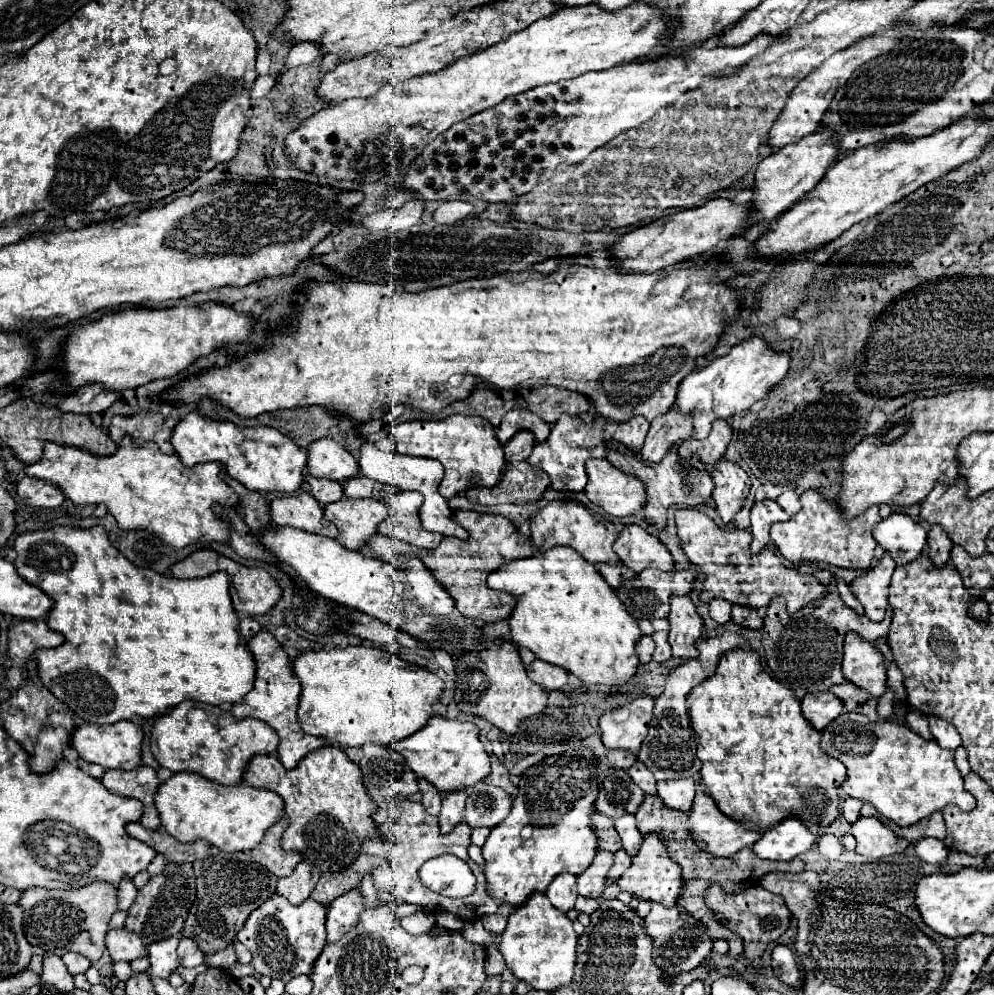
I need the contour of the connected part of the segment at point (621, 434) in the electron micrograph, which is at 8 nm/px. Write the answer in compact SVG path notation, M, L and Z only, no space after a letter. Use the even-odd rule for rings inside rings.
M632 418L625 424L603 422L603 438L623 444L627 450L640 452L649 428L650 423L645 418Z

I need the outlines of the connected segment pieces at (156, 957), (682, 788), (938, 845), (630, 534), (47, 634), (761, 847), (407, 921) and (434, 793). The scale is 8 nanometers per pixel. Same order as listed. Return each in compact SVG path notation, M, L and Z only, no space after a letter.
M165 938L165 940L149 946L151 974L155 974L159 978L169 978L175 972L175 968L179 966L177 944L179 944L177 938Z
M691 778L673 780L673 782L657 782L657 796L665 806L681 812L689 812L695 798L695 782Z
M935 838L915 842L913 848L915 848L917 856L919 856L921 860L929 862L929 864L941 864L941 862L947 858L947 854L949 854L947 846L945 846L941 840L935 840Z
M635 524L625 526L613 544L613 550L619 556L621 564L631 568L635 574L647 568L671 572L675 564L669 550L655 536L647 534L641 526Z
M15 620L9 630L9 658L25 674L25 664L35 650L57 648L63 642L63 634L53 632L45 620Z
M787 818L763 832L763 836L753 844L753 852L767 860L793 860L811 850L815 842L817 837L801 824L799 818Z
M417 912L411 916L401 918L401 926L409 932L409 934L425 934L427 930L431 930L435 916L431 912Z
M423 778L419 780L419 790L421 790L421 796L423 796L421 802L423 802L427 814L437 816L439 810L441 810L441 794L439 794L439 790L433 784L425 782Z

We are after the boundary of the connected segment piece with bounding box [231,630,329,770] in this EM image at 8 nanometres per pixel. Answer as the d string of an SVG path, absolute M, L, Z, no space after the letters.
M261 630L257 636L251 638L249 650L257 662L255 684L253 684L253 690L239 704L231 706L231 714L235 718L257 718L257 720L263 720L265 724L269 724L281 738L281 744L277 748L279 760L287 770L291 770L309 752L323 748L323 746L329 746L329 742L323 738L305 734L301 730L301 726L297 724L297 704L299 704L301 684L299 684L297 676L293 674L293 666L291 666L293 660L287 656L283 646L273 638L273 634L269 634L267 630Z

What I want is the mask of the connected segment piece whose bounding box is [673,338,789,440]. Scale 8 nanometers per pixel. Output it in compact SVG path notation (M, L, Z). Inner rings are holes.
M749 338L733 346L727 356L715 358L709 366L687 374L679 384L677 400L673 406L683 414L693 416L693 438L703 440L707 438L715 418L729 420L731 416L749 410L751 404L765 398L773 384L781 382L787 372L789 354L775 354L769 350L763 338Z

